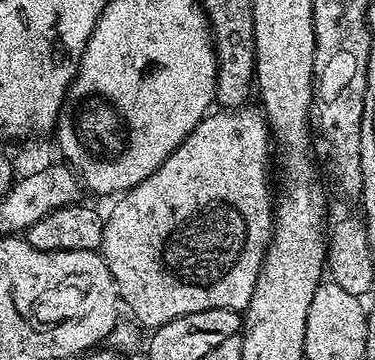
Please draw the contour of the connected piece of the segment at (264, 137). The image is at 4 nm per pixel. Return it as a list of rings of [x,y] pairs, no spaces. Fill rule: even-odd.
[[[244,107],[230,111],[208,112],[206,117],[193,127],[193,131],[180,143],[137,187],[128,189],[118,198],[119,201],[111,209],[111,214],[106,214],[103,223],[103,243],[101,252],[107,261],[109,271],[115,280],[115,286],[119,289],[119,295],[124,306],[131,308],[131,313],[136,317],[136,322],[141,321],[150,327],[158,327],[169,323],[173,319],[181,319],[181,315],[193,315],[193,311],[209,311],[213,307],[225,307],[236,311],[246,310],[249,299],[253,295],[253,287],[257,287],[257,275],[263,266],[263,260],[267,254],[267,246],[271,244],[273,232],[273,185],[267,182],[267,160],[273,157],[273,138],[271,130],[267,128],[267,119],[258,108]]]

